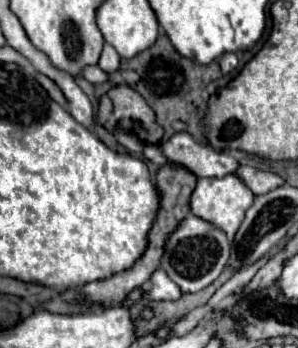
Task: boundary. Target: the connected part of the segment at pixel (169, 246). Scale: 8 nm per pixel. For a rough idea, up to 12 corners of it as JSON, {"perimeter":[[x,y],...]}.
{"perimeter":[[189,215],[167,237],[161,269],[197,293],[229,261],[227,235]]}

